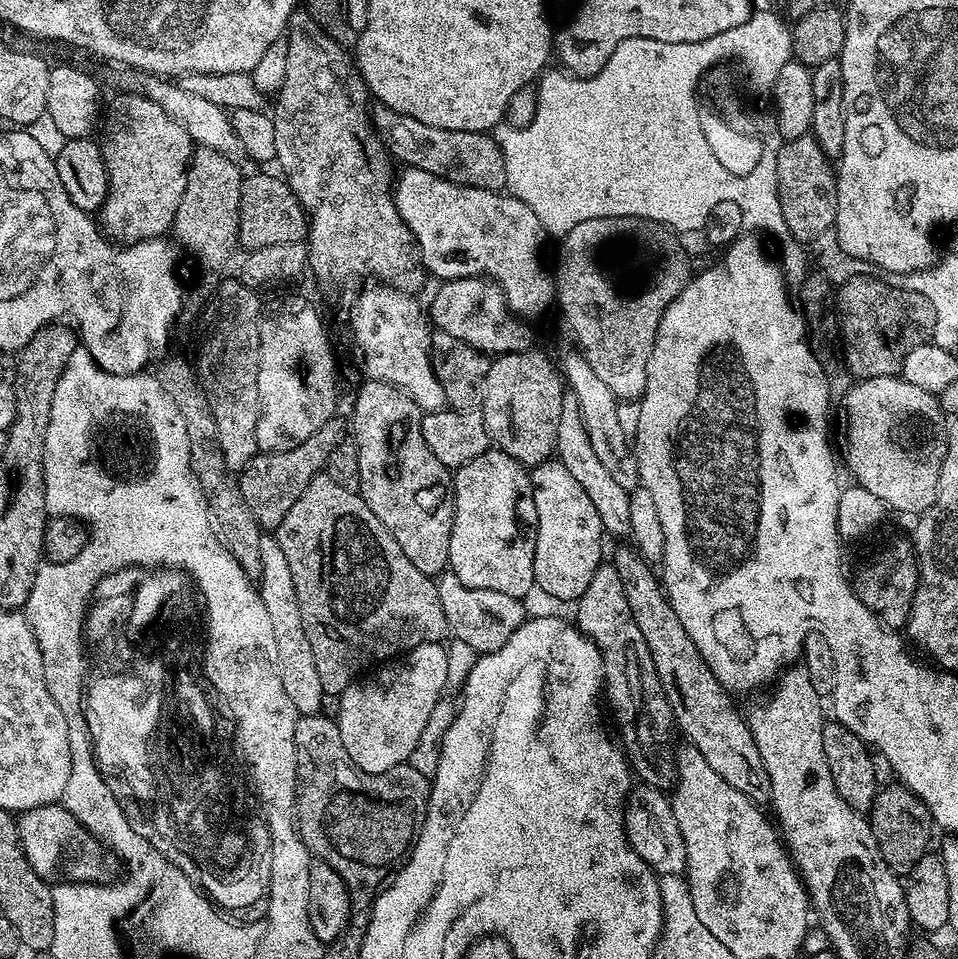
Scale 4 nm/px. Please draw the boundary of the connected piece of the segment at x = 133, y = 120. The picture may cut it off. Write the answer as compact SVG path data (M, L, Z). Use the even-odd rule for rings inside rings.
M123 94L112 100L108 108L108 117L104 120L104 133L98 136L100 153L104 159L108 175L108 193L98 213L98 224L103 235L121 245L136 244L140 240L154 240L163 237L174 222L178 202L186 190L188 162L192 158L194 142L190 134L162 106L139 94Z

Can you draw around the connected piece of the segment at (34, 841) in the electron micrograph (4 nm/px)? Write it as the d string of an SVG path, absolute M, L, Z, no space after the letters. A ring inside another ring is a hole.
M63 803L47 804L19 813L20 845L30 866L42 879L49 882L104 882L112 868L104 857L104 848L79 820L64 808Z

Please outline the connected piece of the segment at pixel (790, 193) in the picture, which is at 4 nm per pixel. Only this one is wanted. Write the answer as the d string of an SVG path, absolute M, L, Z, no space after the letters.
M811 134L781 143L776 155L776 189L782 218L786 218L786 226L790 226L790 234L795 240L809 242L833 231L836 222L836 174L833 161Z

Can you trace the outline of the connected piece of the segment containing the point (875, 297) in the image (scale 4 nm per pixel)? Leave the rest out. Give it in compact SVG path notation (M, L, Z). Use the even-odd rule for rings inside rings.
M857 274L839 285L834 308L835 304L840 311L838 336L842 341L842 360L848 363L856 380L897 375L907 352L929 343L935 334L934 307L929 299L914 290L899 289L887 279Z

